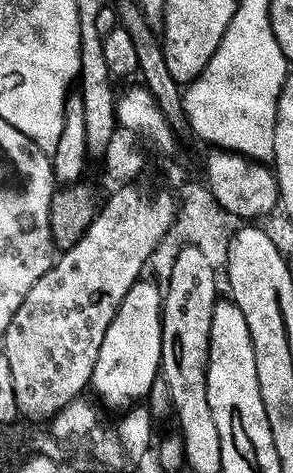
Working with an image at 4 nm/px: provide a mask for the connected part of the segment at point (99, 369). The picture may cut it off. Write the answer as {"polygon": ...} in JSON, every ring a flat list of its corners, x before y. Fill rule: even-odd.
{"polygon":[[139,281,130,286,124,301,120,301,120,309,116,309,116,317,112,317,112,325,108,325,104,341,100,341,100,353,96,353,96,365,90,378,91,392,94,391,106,406,120,410,132,407,147,398,153,383,159,378,162,365,162,297,159,284,157,287,154,283]]}

